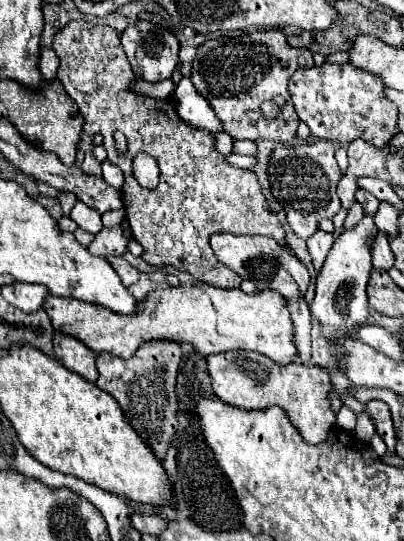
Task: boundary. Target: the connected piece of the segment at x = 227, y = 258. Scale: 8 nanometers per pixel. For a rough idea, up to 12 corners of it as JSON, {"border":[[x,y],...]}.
{"border":[[214,233],[216,259],[280,293],[310,361],[310,273],[270,237]]}

